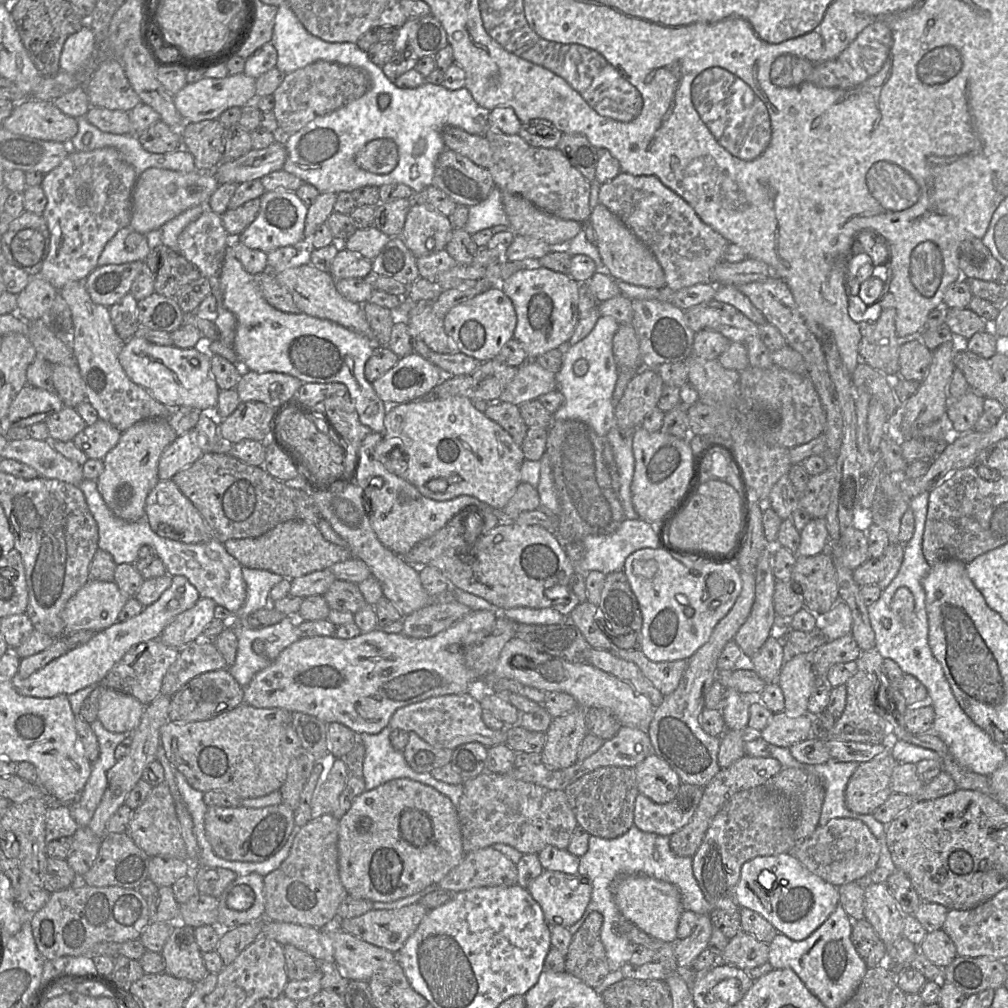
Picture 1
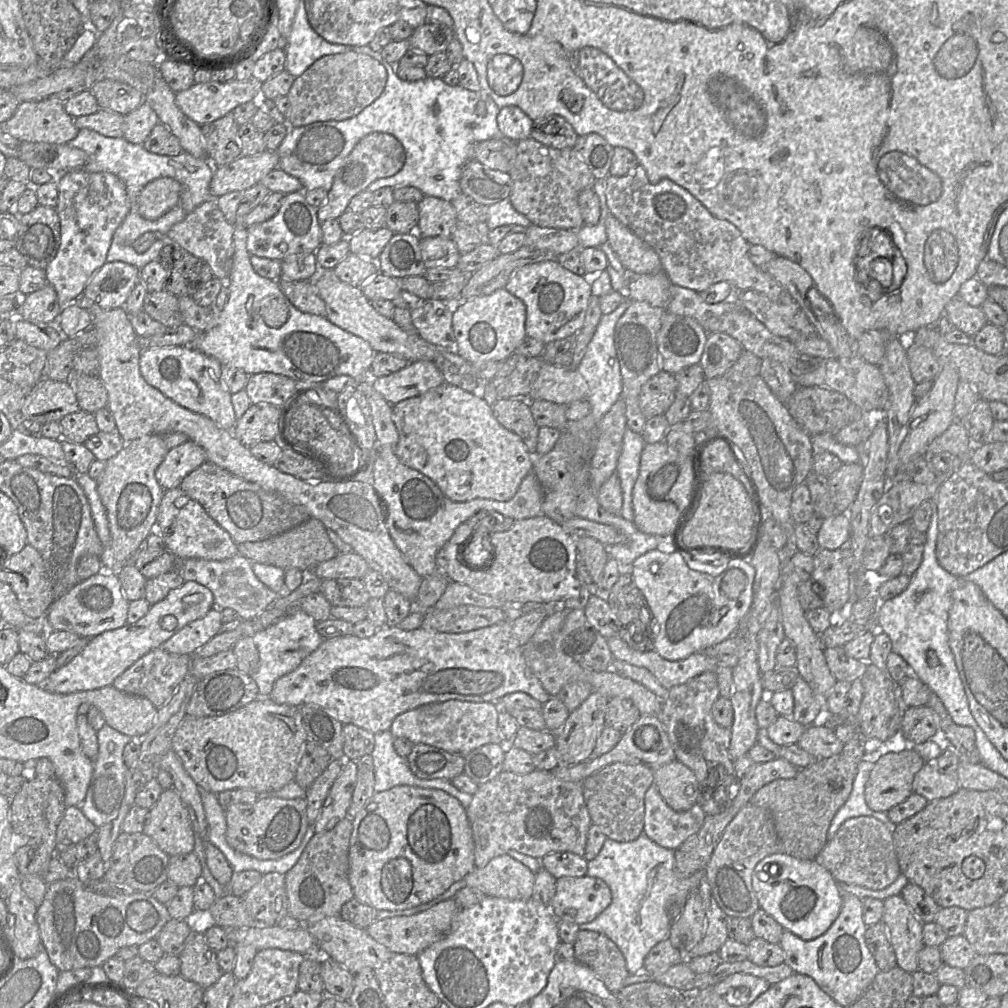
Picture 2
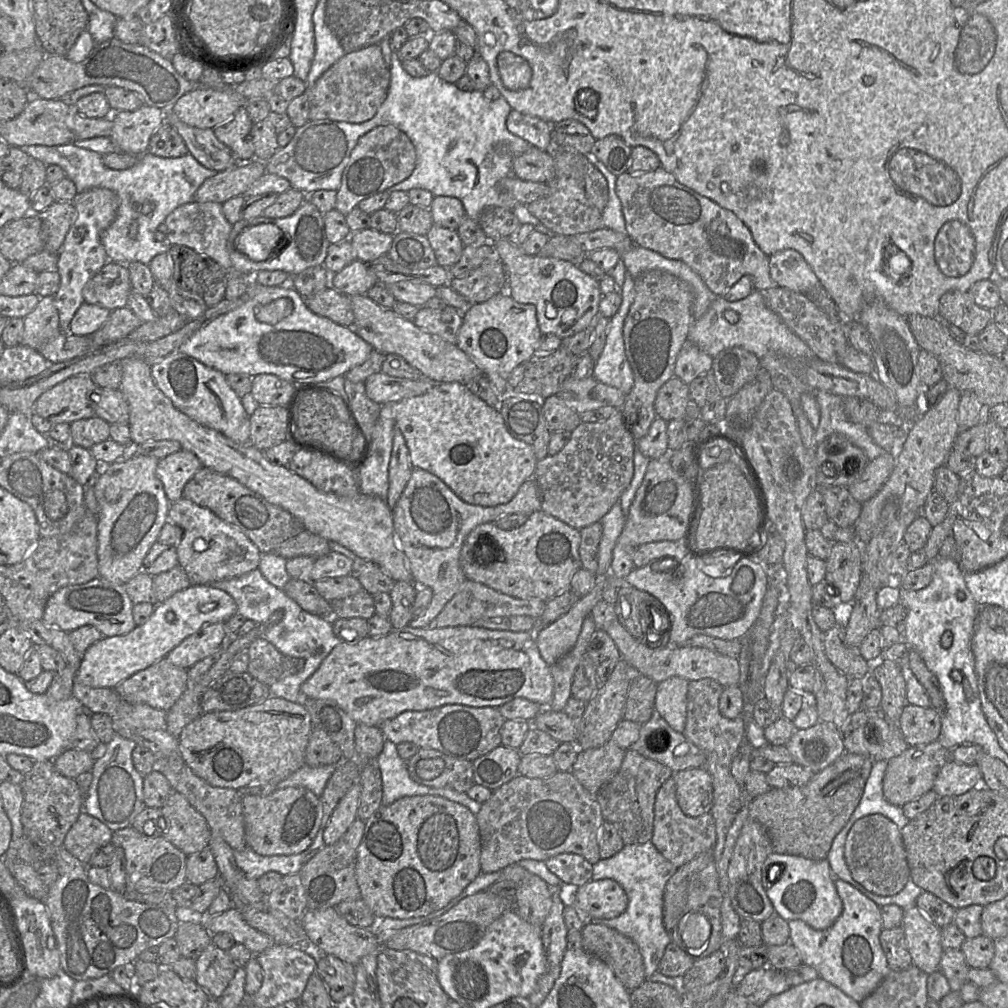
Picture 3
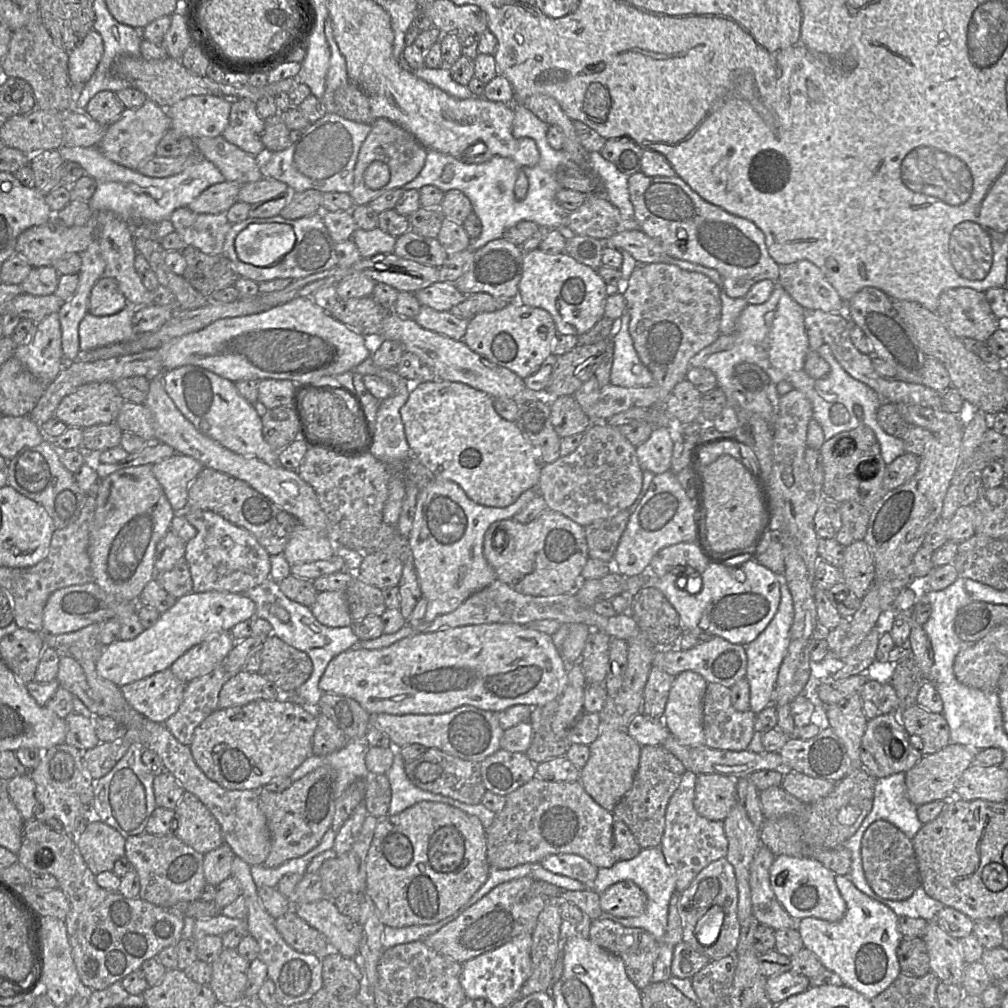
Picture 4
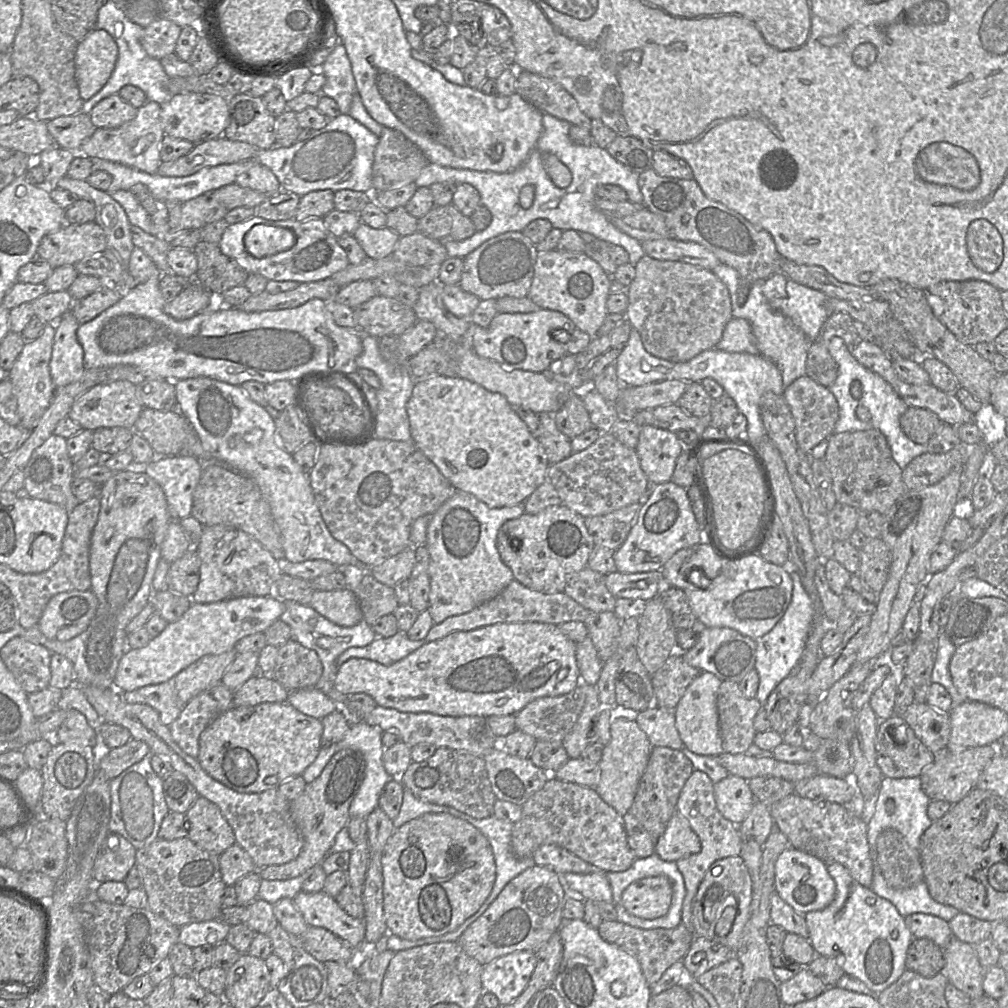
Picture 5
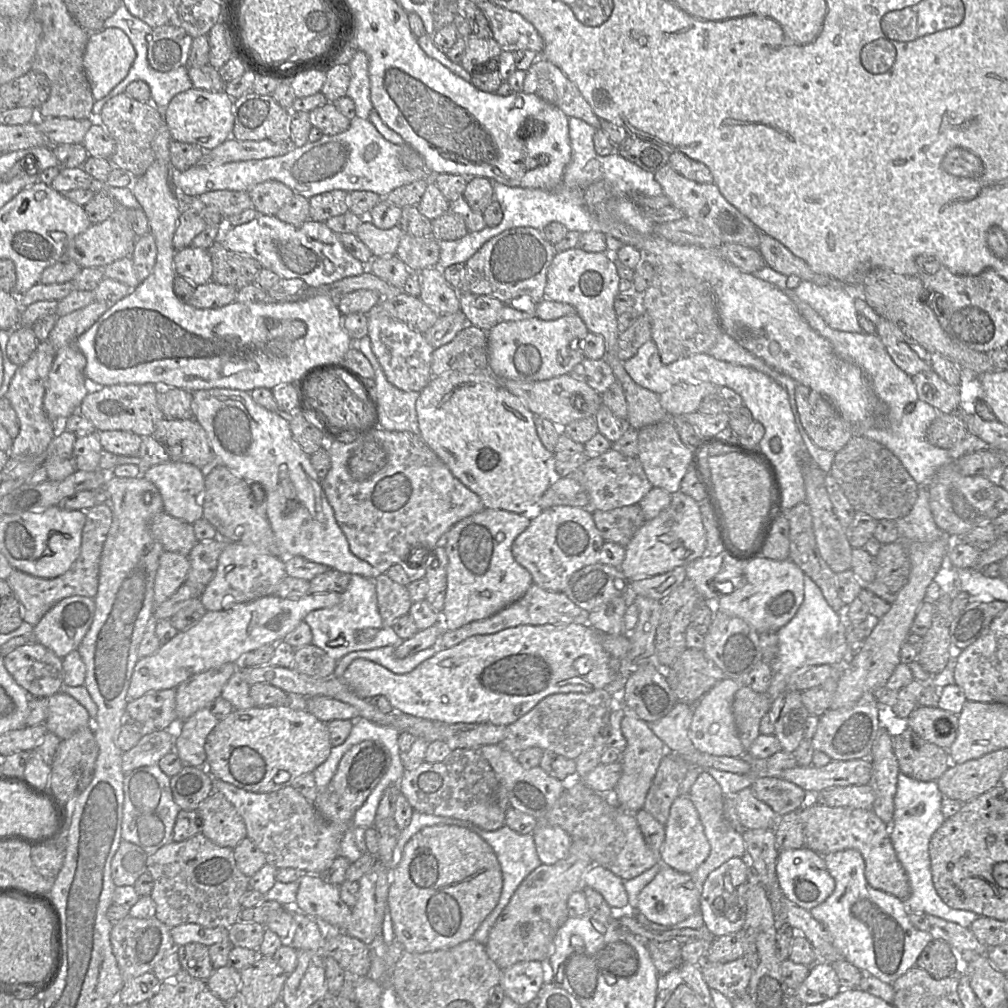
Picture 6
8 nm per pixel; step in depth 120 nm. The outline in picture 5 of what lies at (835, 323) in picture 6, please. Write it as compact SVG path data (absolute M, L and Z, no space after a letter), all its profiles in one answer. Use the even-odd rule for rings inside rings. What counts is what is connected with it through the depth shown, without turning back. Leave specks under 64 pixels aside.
M788 279L786 297L775 300L770 305L789 318L808 339L814 341L830 316L826 307L827 298L822 292Z

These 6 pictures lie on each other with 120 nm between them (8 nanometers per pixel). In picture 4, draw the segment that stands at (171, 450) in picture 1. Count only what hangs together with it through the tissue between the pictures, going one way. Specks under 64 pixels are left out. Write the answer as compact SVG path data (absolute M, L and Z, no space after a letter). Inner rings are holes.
M174 453L152 465L152 472L176 513L188 508L188 488L204 466L191 456Z

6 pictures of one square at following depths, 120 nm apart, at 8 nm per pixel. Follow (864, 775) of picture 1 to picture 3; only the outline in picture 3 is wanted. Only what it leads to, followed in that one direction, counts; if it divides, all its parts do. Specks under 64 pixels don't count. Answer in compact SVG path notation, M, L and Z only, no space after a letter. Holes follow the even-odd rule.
M938 741L927 745L909 746L899 756L887 761L882 781L883 796L887 802L902 807L933 789L939 770L949 760L950 750Z

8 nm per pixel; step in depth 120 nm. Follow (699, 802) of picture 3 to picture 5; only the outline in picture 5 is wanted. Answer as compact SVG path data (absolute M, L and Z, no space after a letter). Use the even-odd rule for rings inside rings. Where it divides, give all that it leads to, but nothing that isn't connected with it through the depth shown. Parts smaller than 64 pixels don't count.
M731 774L714 783L714 795L719 812L735 825L747 818L756 801L748 780Z

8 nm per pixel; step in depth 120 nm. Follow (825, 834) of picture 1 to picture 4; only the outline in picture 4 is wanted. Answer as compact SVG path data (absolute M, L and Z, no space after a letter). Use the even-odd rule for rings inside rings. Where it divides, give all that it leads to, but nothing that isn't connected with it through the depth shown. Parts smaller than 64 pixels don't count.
M876 820L864 832L861 840L861 859L867 883L882 898L905 900L921 885L912 841L886 820Z

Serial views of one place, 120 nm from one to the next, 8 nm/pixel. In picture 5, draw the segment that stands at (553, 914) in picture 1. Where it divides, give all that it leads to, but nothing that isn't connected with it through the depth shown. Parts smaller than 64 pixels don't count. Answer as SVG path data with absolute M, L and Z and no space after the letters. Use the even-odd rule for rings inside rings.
M667 877L643 878L623 891L620 905L639 918L656 919L668 912L672 894L672 885Z

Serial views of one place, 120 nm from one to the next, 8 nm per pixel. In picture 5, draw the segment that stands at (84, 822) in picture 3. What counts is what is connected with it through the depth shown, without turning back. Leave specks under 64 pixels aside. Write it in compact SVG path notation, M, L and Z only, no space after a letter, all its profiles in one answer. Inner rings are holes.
M110 832L94 863L96 882L124 881L136 863L137 849L122 835Z

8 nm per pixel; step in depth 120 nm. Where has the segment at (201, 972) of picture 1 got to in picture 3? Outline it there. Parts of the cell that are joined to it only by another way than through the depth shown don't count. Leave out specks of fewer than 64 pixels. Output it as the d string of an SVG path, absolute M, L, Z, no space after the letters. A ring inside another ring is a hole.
M211 943L196 959L195 982L209 994L210 998L219 998L237 968L227 951Z

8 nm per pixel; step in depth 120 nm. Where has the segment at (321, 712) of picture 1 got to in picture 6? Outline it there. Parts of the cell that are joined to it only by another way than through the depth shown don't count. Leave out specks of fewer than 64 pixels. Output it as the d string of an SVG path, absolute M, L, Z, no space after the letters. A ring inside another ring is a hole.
M544 624L471 636L435 653L406 674L395 674L371 660L357 658L342 680L359 697L382 695L395 711L415 717L446 724L508 726L549 695L602 690L615 676L614 663L590 625Z

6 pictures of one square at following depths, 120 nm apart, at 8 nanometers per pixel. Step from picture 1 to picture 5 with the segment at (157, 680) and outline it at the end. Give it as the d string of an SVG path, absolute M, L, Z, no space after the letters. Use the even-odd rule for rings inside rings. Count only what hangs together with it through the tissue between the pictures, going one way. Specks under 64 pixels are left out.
M173 679L122 692L122 696L127 703L147 704L154 708L160 721L166 726L170 726L178 718L184 706L178 698Z

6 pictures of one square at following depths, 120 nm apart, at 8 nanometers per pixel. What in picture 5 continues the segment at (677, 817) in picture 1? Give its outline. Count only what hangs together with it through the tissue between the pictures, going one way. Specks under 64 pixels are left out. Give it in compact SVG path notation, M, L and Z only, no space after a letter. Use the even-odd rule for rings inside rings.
M694 770L686 781L677 801L676 811L687 819L691 829L701 842L701 850L688 857L676 861L676 865L683 877L686 895L682 904L681 923L695 937L692 921L693 899L698 887L710 866L721 859L738 856L742 848L742 836L738 825L727 820L719 812L715 795L714 782L704 773Z

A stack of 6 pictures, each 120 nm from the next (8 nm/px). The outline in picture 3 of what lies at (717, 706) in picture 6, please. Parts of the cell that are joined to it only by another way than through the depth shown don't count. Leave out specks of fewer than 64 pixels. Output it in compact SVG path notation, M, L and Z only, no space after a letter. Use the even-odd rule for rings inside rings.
M673 676L658 683L655 712L675 731L683 733L686 725L686 696L690 681Z

